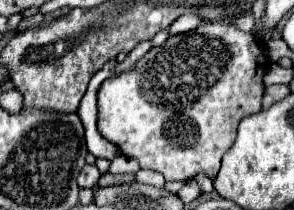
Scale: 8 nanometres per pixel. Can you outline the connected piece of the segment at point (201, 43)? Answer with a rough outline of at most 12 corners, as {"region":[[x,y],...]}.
{"region":[[227,22],[169,36],[97,94],[165,180],[215,178],[269,56]]}

